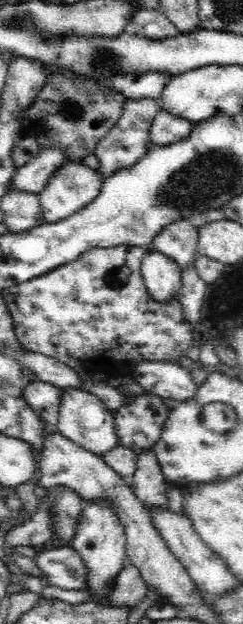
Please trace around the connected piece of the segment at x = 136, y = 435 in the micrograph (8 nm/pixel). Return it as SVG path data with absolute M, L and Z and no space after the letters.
M151 392L121 393L122 405L113 412L113 426L118 445L133 451L137 456L149 451L162 434L165 421L167 421L170 408L163 402L163 398Z

